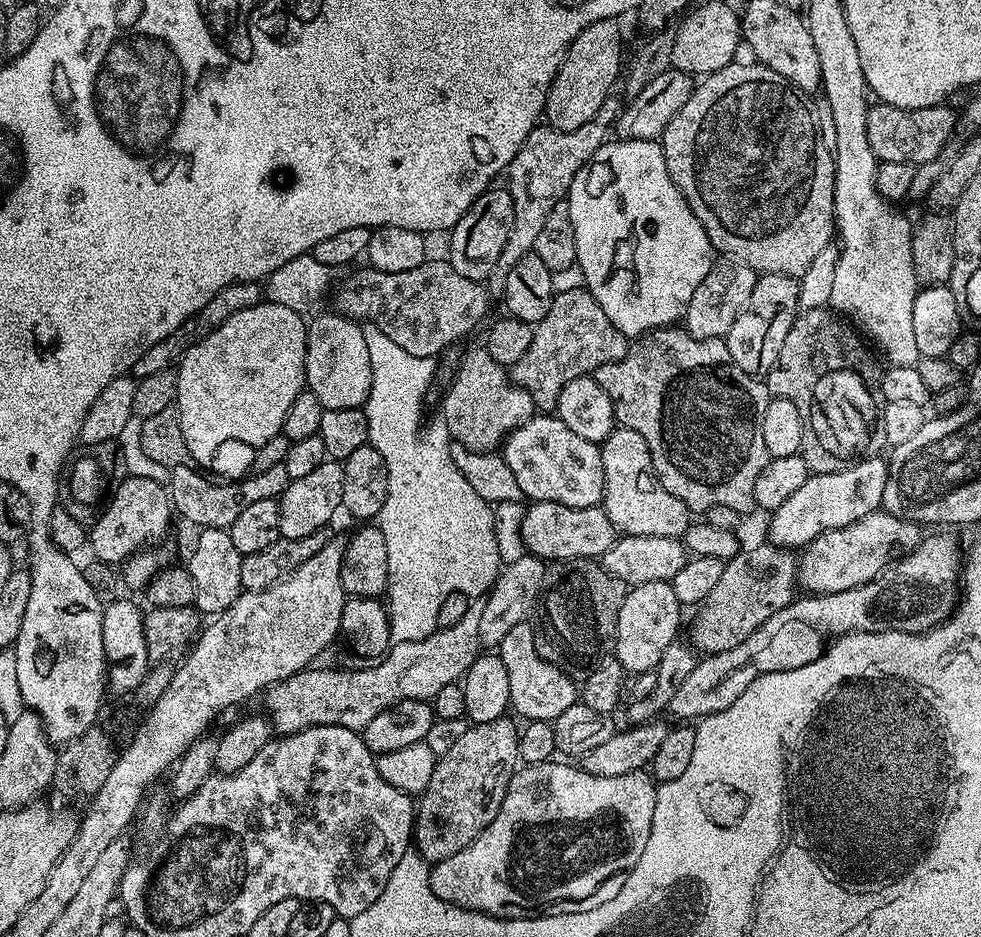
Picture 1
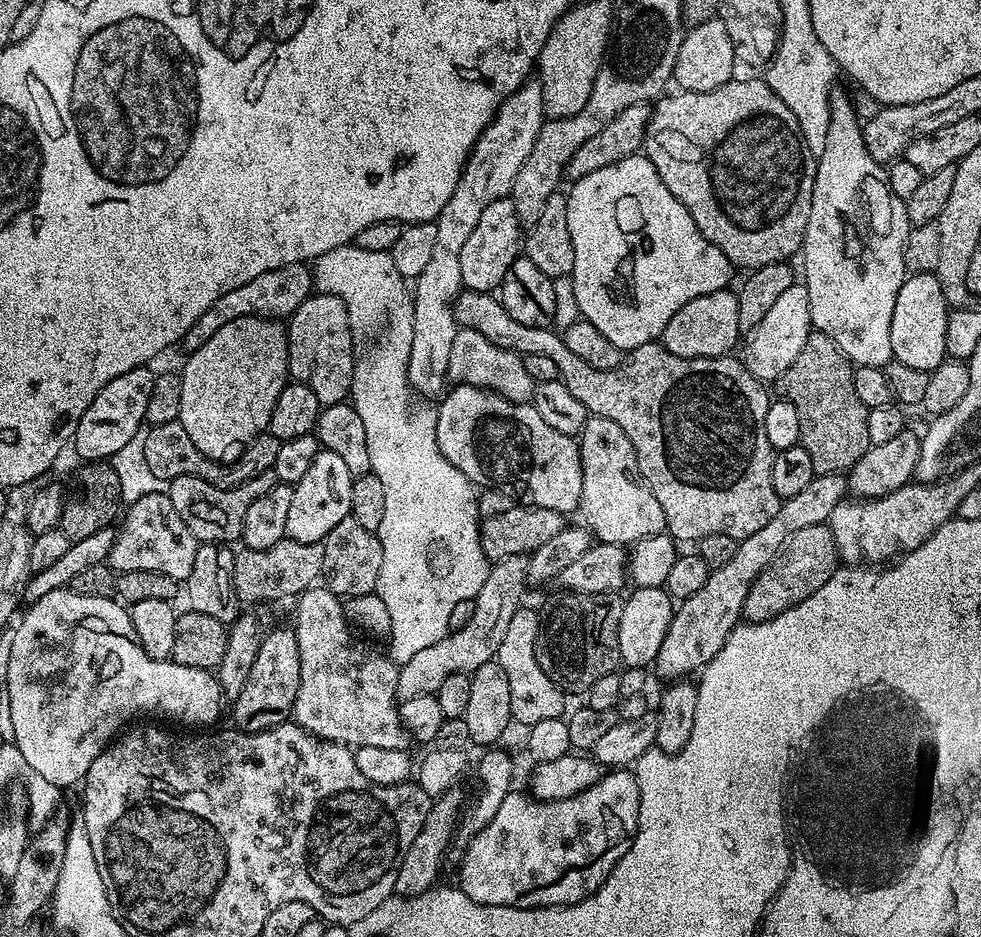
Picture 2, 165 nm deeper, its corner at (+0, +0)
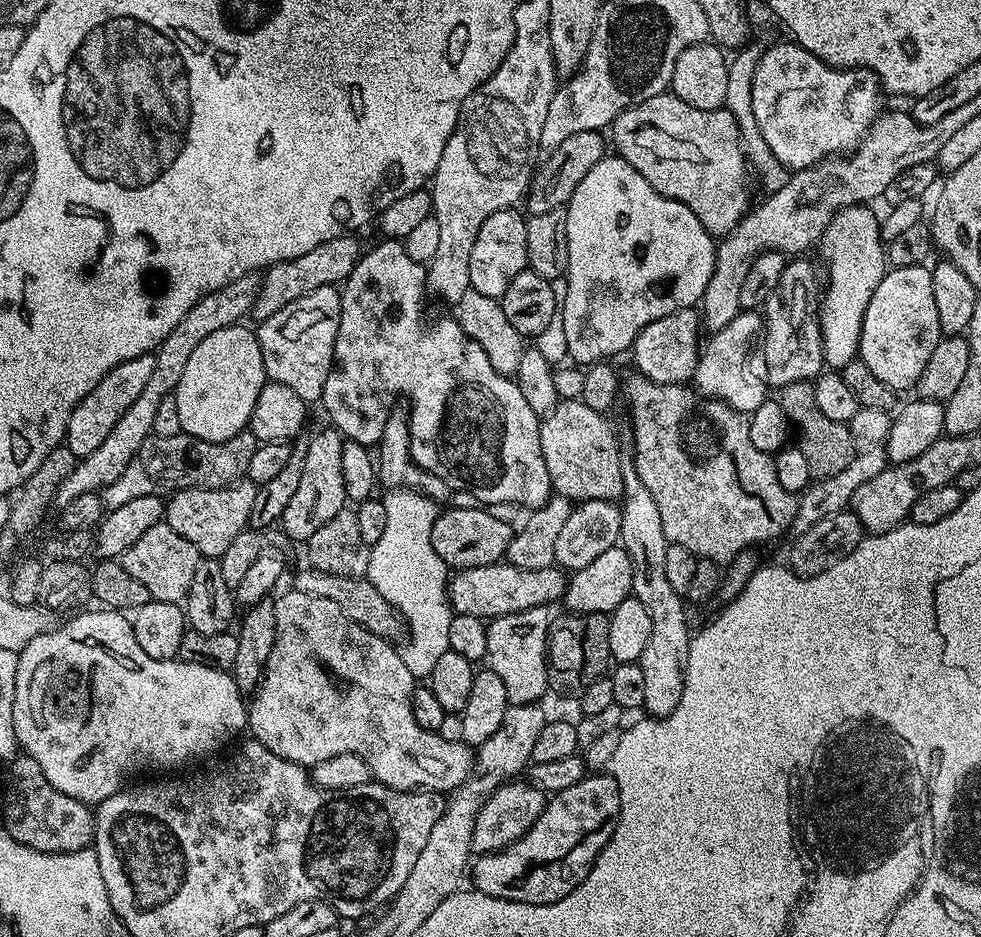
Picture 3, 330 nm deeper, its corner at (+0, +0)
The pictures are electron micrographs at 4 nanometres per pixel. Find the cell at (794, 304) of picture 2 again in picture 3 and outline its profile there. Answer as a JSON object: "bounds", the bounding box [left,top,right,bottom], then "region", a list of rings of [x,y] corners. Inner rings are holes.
{"bounds":[693,310,768,414],"region":[[[742,310],[720,330],[711,333],[697,357],[696,371],[693,372],[693,383],[699,393],[705,397],[722,400],[739,412],[750,414],[768,398],[767,383],[760,378],[746,380],[750,374],[746,364],[754,342],[763,331],[763,317],[756,310]]]}

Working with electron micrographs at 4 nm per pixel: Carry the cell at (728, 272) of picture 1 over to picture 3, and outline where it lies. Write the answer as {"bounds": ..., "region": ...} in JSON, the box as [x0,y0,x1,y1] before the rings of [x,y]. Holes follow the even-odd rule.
{"bounds":[630,308,702,384],"region":[[[696,308],[674,310],[674,314],[666,314],[666,318],[658,318],[658,322],[650,322],[638,334],[632,343],[630,357],[636,363],[635,371],[639,375],[663,384],[687,383],[693,379],[696,371],[697,357],[702,349],[702,316]]]}

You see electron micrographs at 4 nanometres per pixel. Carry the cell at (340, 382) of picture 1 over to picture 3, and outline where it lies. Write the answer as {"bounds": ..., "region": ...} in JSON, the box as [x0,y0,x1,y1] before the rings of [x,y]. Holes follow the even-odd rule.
{"bounds":[255,284,340,402],"region":[[[331,284],[310,290],[310,294],[294,298],[290,306],[282,306],[278,314],[270,314],[270,318],[263,320],[255,329],[268,380],[273,384],[290,386],[290,390],[306,402],[319,401],[332,369],[339,321],[340,293]]]}

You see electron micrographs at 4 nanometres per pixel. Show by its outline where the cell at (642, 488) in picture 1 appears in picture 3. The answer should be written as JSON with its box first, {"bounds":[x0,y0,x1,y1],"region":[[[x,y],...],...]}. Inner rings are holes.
{"bounds":[540,399,624,502],"region":[[[583,399],[566,400],[557,404],[553,412],[548,413],[540,422],[540,441],[542,458],[546,458],[546,470],[550,474],[552,491],[573,502],[586,500],[619,501],[624,495],[624,479],[620,457],[622,449],[616,441],[616,432],[608,425],[609,417],[584,404]]]}

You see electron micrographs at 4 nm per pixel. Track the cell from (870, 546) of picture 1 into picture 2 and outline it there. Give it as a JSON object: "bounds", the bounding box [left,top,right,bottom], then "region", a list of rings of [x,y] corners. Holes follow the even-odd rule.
{"bounds":[826,482,951,566],"region":[[[909,482],[898,490],[873,500],[845,498],[838,506],[834,506],[826,523],[834,534],[834,546],[845,565],[880,566],[922,546],[922,542],[926,542],[926,538],[930,538],[934,530],[951,519],[951,514],[938,512],[936,483]]]}

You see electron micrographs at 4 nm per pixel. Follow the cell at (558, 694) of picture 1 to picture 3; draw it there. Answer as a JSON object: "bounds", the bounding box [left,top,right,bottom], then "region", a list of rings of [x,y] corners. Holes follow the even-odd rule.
{"bounds":[486,608,548,705],"region":[[[531,608],[518,614],[498,616],[488,624],[486,634],[487,667],[506,685],[509,705],[534,704],[543,701],[548,682],[548,608]]]}

